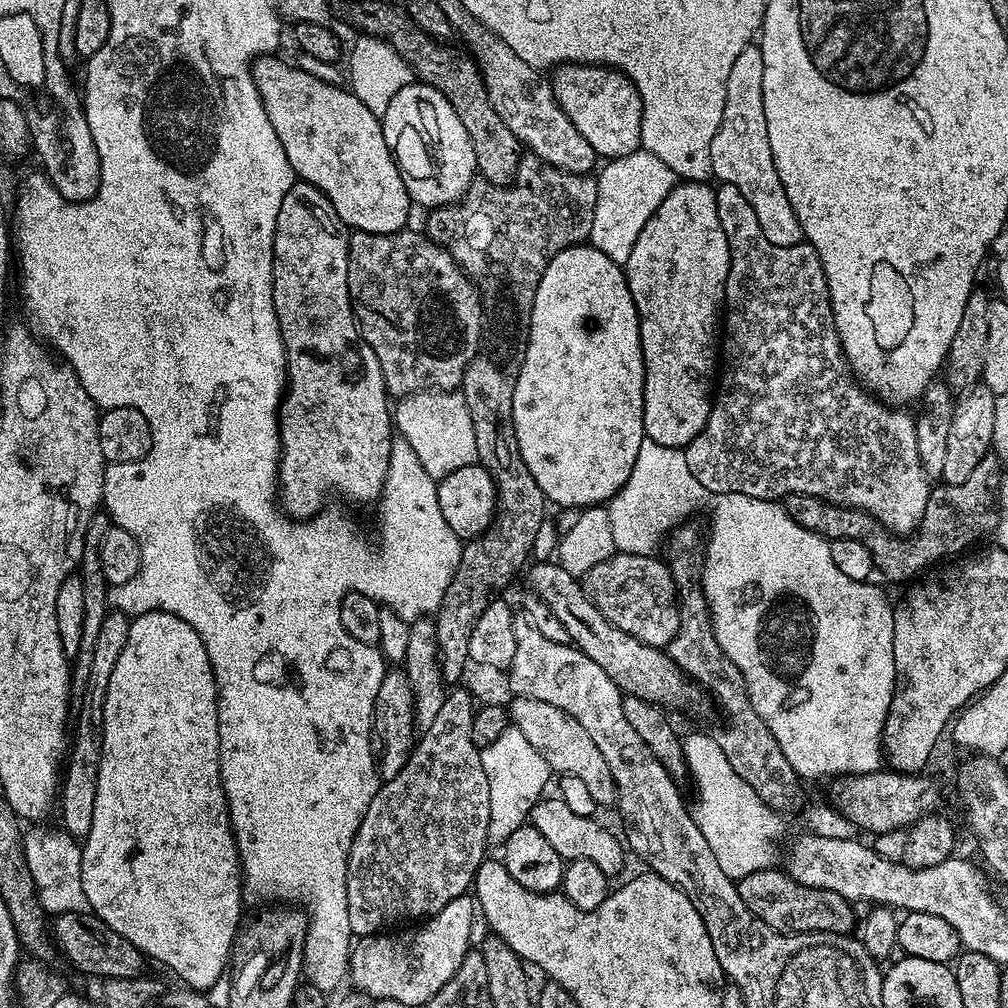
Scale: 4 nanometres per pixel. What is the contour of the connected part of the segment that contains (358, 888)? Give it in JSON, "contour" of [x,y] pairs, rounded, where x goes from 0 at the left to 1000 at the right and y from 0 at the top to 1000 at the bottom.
{"contour":[[[452,681],[453,683],[443,688],[441,695],[438,699],[438,704],[432,709],[431,716],[428,717],[427,722],[419,726],[419,729],[416,733],[412,735],[411,741],[405,751],[403,760],[399,760],[399,764],[393,769],[390,774],[381,774],[378,777],[377,783],[371,788],[371,792],[367,796],[367,800],[363,804],[363,808],[359,812],[359,815],[355,819],[355,827],[350,831],[349,838],[347,839],[347,847],[345,848],[345,862],[343,863],[343,899],[347,903],[347,923],[349,924],[349,929],[356,931],[358,929],[371,929],[377,926],[380,926],[382,923],[389,923],[392,917],[397,917],[400,913],[413,913],[409,915],[417,915],[422,911],[435,907],[435,903],[438,903],[438,899],[443,899],[446,895],[450,895],[450,891],[461,888],[469,880],[472,864],[474,859],[480,856],[482,852],[482,846],[480,844],[486,841],[484,835],[484,820],[486,819],[486,776],[482,772],[482,764],[478,764],[478,752],[476,751],[476,742],[472,734],[468,731],[468,722],[470,723],[470,695],[467,688],[459,681]]]}

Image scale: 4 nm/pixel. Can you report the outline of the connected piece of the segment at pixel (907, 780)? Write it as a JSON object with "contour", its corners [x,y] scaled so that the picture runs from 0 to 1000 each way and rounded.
{"contour":[[[874,764],[854,770],[830,770],[824,775],[825,794],[823,794],[823,798],[838,813],[845,816],[846,822],[853,824],[854,821],[857,825],[865,825],[866,830],[886,825],[892,821],[900,823],[916,810],[930,805],[929,797],[933,794],[933,786],[929,783],[928,776],[920,774],[919,771],[920,769],[917,768],[902,768],[884,764]]]}

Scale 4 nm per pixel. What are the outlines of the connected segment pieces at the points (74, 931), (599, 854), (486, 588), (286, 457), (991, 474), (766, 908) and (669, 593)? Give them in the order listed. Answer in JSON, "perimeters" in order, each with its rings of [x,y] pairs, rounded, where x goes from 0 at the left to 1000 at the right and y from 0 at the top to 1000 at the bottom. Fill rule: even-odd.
{"perimeters":[[[[90,904],[83,906],[62,906],[51,914],[50,925],[54,930],[57,941],[63,943],[63,948],[79,963],[87,968],[98,970],[129,970],[142,965],[145,950],[121,927],[109,923],[105,915],[101,915]]],[[[537,792],[528,801],[526,816],[534,823],[534,827],[538,827],[538,831],[542,831],[542,835],[546,835],[546,839],[550,839],[550,843],[554,843],[554,847],[562,855],[565,853],[589,855],[589,859],[593,859],[597,867],[611,871],[619,861],[619,845],[621,849],[621,841],[616,830],[614,833],[605,822],[598,821],[587,810],[569,808],[558,793],[544,793]]],[[[520,153],[517,154],[516,164],[512,167],[512,174],[507,183],[488,183],[485,179],[473,177],[461,188],[458,197],[448,202],[439,202],[438,205],[428,207],[424,211],[425,237],[441,246],[478,291],[484,320],[482,336],[479,338],[478,347],[473,349],[472,354],[462,363],[458,388],[462,403],[466,407],[466,415],[470,419],[470,438],[474,458],[488,471],[492,483],[492,512],[488,516],[488,521],[479,530],[459,541],[457,557],[450,565],[450,573],[446,573],[446,581],[442,582],[442,589],[438,589],[437,602],[431,608],[437,664],[441,676],[444,677],[452,677],[459,672],[460,662],[465,655],[464,642],[470,617],[476,612],[478,605],[482,605],[484,598],[493,589],[499,588],[496,586],[507,577],[508,570],[525,559],[530,534],[534,531],[534,522],[538,522],[538,518],[542,515],[540,508],[542,497],[538,486],[534,478],[530,478],[530,470],[522,466],[522,458],[518,458],[518,446],[514,446],[514,435],[508,414],[510,383],[514,379],[514,371],[518,367],[522,351],[526,331],[526,312],[534,280],[538,280],[542,264],[559,246],[578,242],[586,235],[589,204],[593,204],[590,174],[565,173],[562,169],[554,169],[543,163],[538,157]]],[[[295,178],[294,182],[284,188],[280,196],[280,204],[276,204],[276,216],[272,224],[272,244],[270,245],[270,291],[272,292],[272,308],[276,315],[276,323],[280,331],[282,347],[286,352],[284,362],[284,388],[278,398],[278,454],[276,457],[276,500],[285,511],[305,516],[322,503],[321,495],[328,488],[334,488],[353,500],[365,500],[376,497],[379,486],[385,478],[385,459],[389,453],[391,436],[391,413],[387,408],[387,394],[381,384],[379,363],[375,363],[375,355],[371,355],[371,347],[357,334],[357,322],[353,320],[353,313],[349,311],[349,297],[345,291],[345,235],[347,227],[335,216],[327,196],[319,192],[303,179]]],[[[981,450],[974,454],[974,458],[970,458],[970,462],[966,462],[966,470],[962,470],[958,478],[934,479],[929,482],[933,484],[926,483],[921,489],[919,506],[913,515],[912,525],[904,529],[900,535],[875,522],[875,518],[871,518],[861,508],[840,504],[804,490],[787,488],[786,491],[777,493],[776,503],[780,511],[788,514],[788,518],[792,518],[792,522],[812,530],[816,536],[849,536],[856,540],[867,554],[868,566],[874,567],[879,574],[904,576],[918,565],[941,554],[959,549],[968,542],[963,540],[968,540],[979,532],[981,535],[987,529],[992,517],[992,467],[992,453]]],[[[773,860],[752,863],[751,866],[741,867],[741,869],[730,874],[730,882],[736,891],[736,895],[740,895],[740,899],[744,903],[744,907],[748,907],[756,915],[760,915],[771,925],[780,925],[789,927],[791,925],[822,925],[823,927],[841,927],[850,920],[851,905],[847,902],[846,894],[835,891],[835,887],[827,887],[827,883],[815,883],[808,879],[796,879],[796,875],[792,875],[788,870],[783,869],[781,864],[775,863]]],[[[624,548],[607,551],[603,556],[594,558],[578,572],[577,580],[583,593],[589,597],[595,608],[610,623],[633,633],[637,638],[656,645],[662,644],[663,638],[673,629],[675,620],[675,600],[673,584],[667,574],[666,563],[658,555],[650,556],[650,551],[630,552]]]]}

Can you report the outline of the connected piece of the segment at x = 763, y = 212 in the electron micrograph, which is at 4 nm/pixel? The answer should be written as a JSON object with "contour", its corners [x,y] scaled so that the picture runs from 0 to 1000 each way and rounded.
{"contour":[[[749,43],[742,44],[740,50],[728,58],[724,77],[720,77],[720,105],[716,109],[716,121],[708,133],[708,141],[704,141],[704,165],[707,176],[714,183],[732,185],[736,196],[744,200],[744,208],[748,208],[748,216],[752,216],[752,224],[756,224],[760,240],[793,242],[798,238],[792,212],[788,212],[788,204],[784,204],[784,196],[780,196],[780,188],[776,188],[776,177],[772,177],[772,169],[768,169],[768,153],[764,153],[764,133],[760,133],[760,109],[756,101],[756,50]]]}

